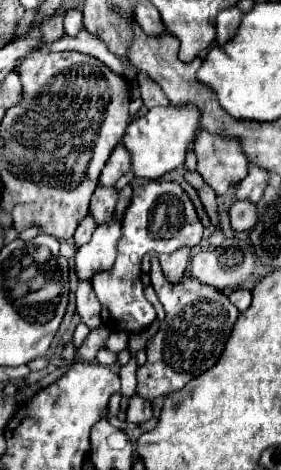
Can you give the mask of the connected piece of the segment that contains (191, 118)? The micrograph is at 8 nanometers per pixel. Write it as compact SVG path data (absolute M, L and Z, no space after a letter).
M168 105L152 107L144 117L132 121L124 135L124 145L132 153L132 171L136 177L160 179L164 173L184 165L188 145L200 131L200 109L194 105Z

